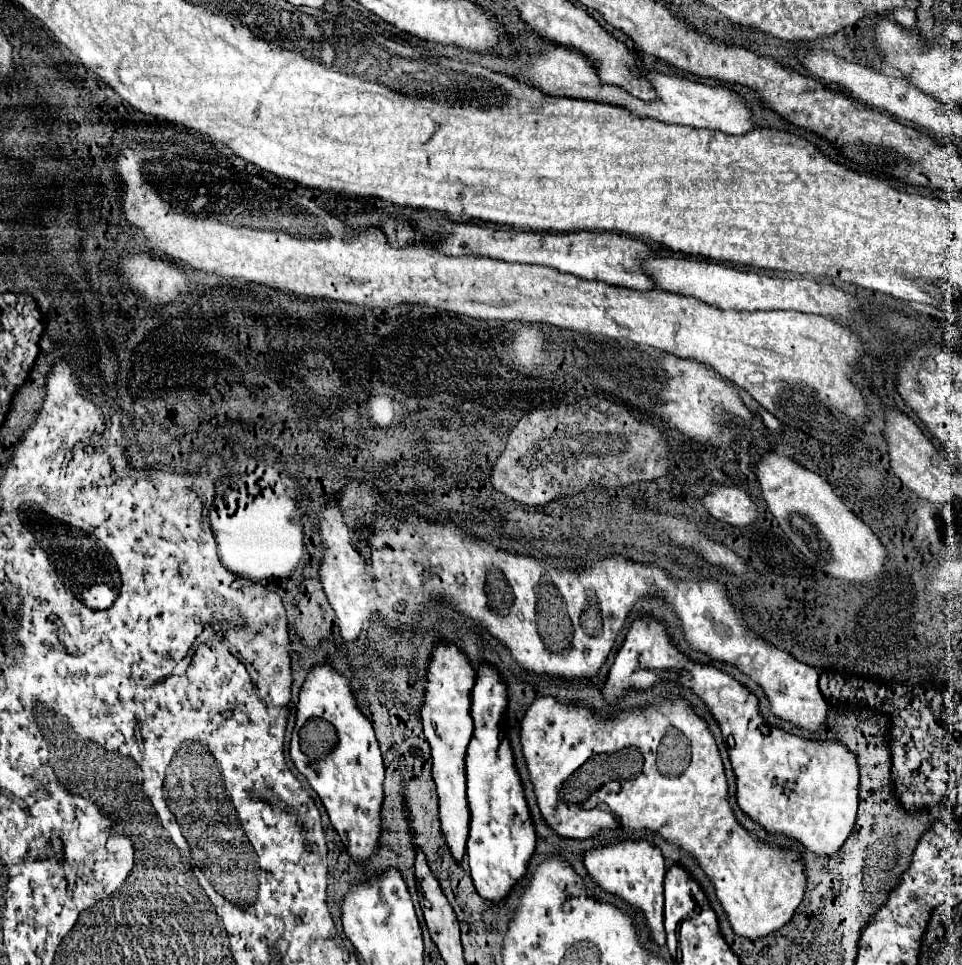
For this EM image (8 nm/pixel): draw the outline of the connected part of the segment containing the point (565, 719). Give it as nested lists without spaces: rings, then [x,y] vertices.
[[[543,695],[537,697],[525,713],[521,723],[521,745],[539,809],[543,819],[551,825],[551,829],[557,831],[557,835],[587,839],[597,835],[599,829],[617,827],[619,823],[615,813],[625,813],[625,817],[645,817],[645,825],[655,825],[655,831],[661,833],[669,843],[675,843],[697,857],[703,871],[711,877],[717,897],[737,935],[757,939],[777,931],[789,923],[795,909],[803,901],[807,883],[801,853],[763,843],[737,821],[729,805],[725,767],[715,737],[709,731],[707,721],[691,709],[687,699],[673,695],[649,707],[601,717],[585,705],[565,705],[555,697]]]

